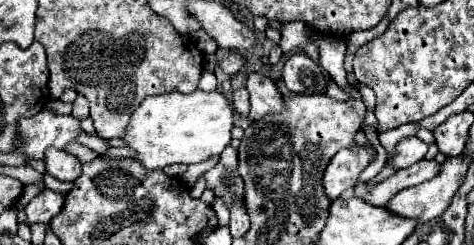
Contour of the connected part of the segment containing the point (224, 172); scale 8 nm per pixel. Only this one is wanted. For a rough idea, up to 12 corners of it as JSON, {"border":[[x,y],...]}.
{"border":[[226,146],[202,174],[206,188],[230,208],[244,202],[238,152]]}

